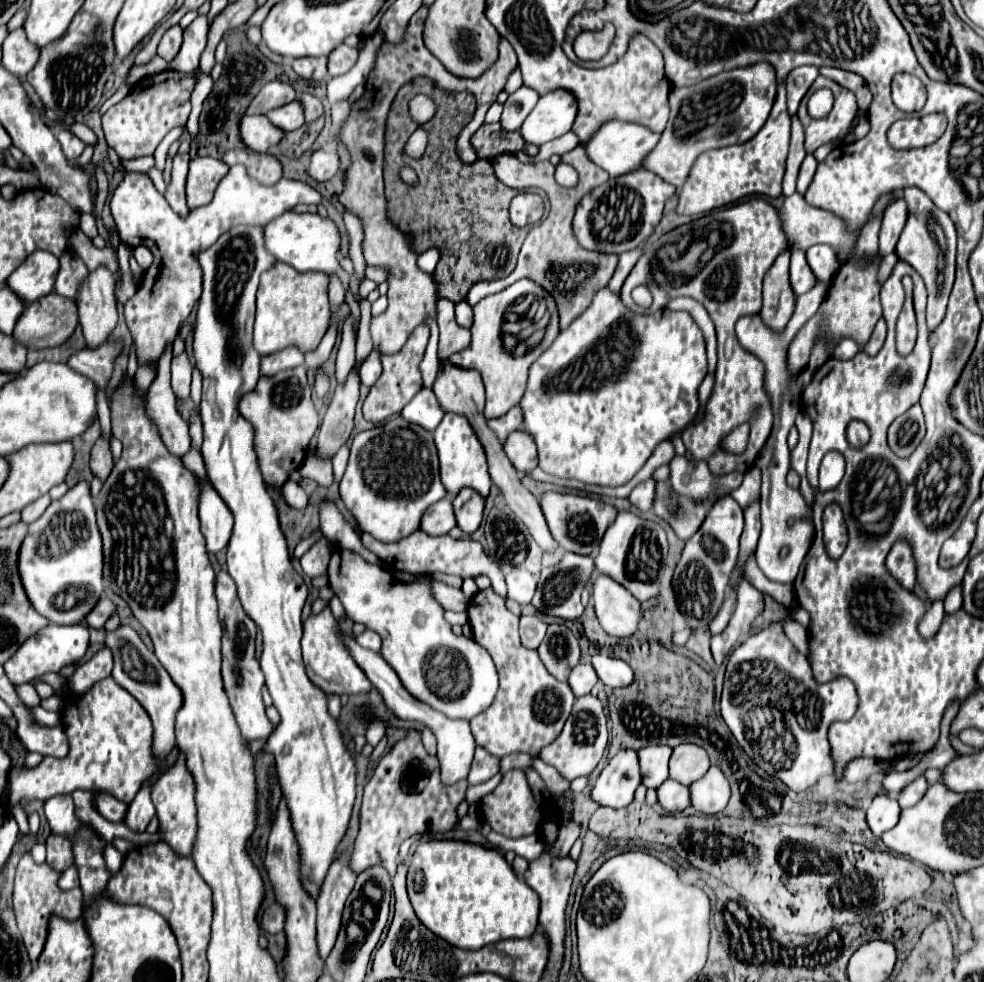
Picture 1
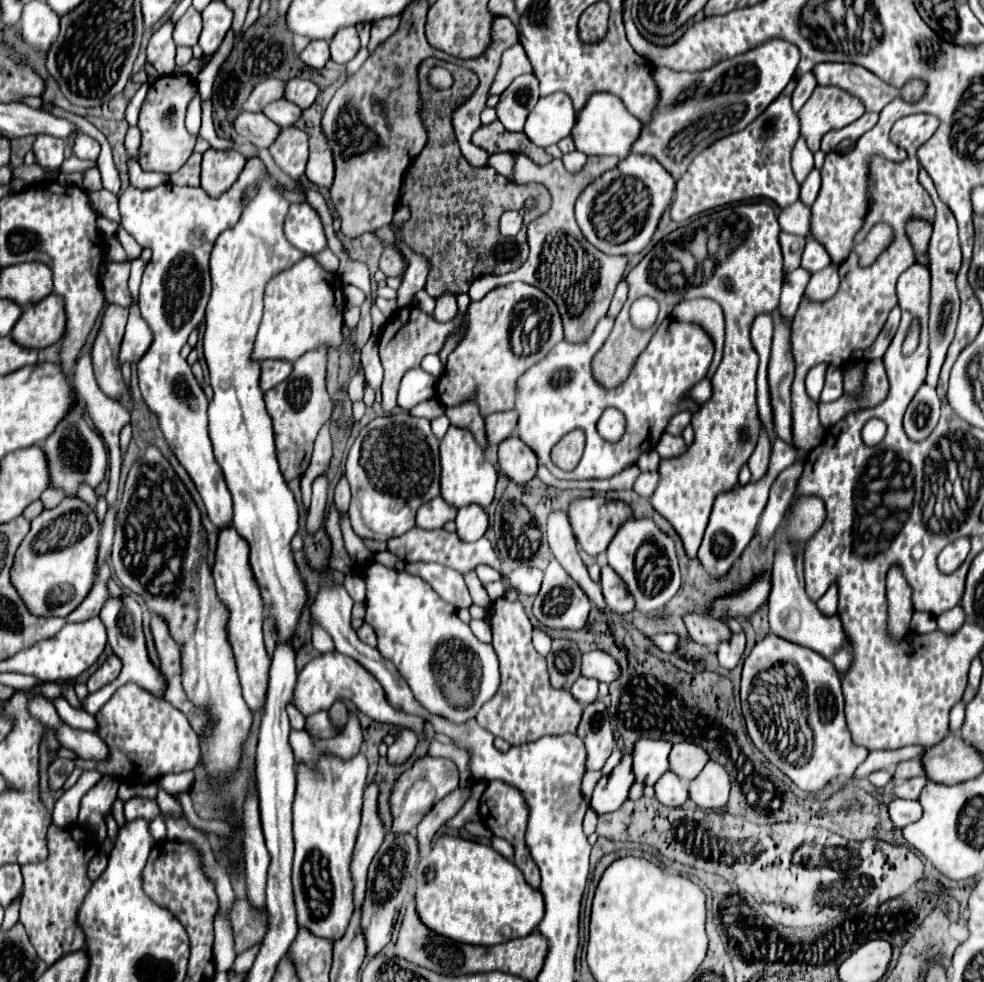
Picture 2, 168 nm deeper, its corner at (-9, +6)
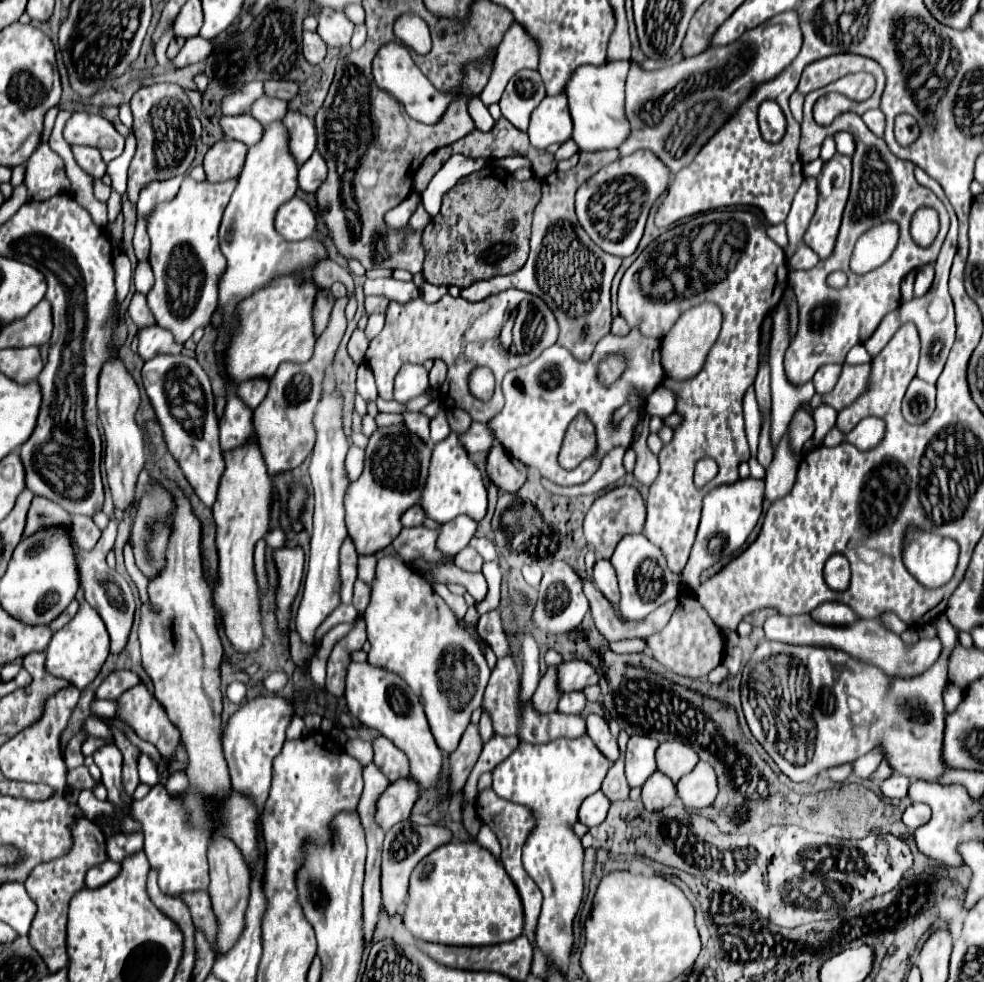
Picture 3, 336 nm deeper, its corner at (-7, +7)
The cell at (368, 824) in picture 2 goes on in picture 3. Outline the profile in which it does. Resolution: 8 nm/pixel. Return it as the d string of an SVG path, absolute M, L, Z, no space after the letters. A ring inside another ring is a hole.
M398 779L390 783L376 801L376 815L374 815L376 825L382 829L390 829L396 823L408 819L416 799L418 799L418 787L414 781Z

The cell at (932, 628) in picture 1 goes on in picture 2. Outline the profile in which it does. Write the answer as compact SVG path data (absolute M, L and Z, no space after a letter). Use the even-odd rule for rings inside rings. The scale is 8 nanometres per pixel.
M914 612L912 622L910 622L910 630L916 634L928 634L936 630L936 618L928 612Z

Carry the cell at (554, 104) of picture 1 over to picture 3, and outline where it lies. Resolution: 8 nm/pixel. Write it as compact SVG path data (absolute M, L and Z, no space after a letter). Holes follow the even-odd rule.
M564 93L542 99L542 103L532 111L528 135L536 149L546 149L552 143L564 143L570 139L572 119Z

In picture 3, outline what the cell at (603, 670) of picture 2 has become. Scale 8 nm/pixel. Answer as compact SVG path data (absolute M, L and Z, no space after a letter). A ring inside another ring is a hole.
M572 659L564 661L558 667L558 687L562 687L564 693L570 691L582 691L590 685L596 685L600 681L600 675L596 669L584 661L584 659Z

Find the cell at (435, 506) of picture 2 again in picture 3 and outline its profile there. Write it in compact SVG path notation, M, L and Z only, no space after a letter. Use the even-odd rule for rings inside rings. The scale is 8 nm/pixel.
M416 503L414 507L410 507L410 509L402 515L402 525L404 525L404 527L418 527L418 525L424 523L424 519L426 519L426 511L424 511L424 507L422 507L420 503Z

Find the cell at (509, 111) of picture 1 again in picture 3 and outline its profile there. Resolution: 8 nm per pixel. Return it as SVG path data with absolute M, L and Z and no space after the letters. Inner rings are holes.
M530 69L518 71L508 81L508 85L502 93L502 99L500 99L502 117L506 117L516 129L526 131L530 113L544 97L546 97L546 91L542 87L540 75Z

